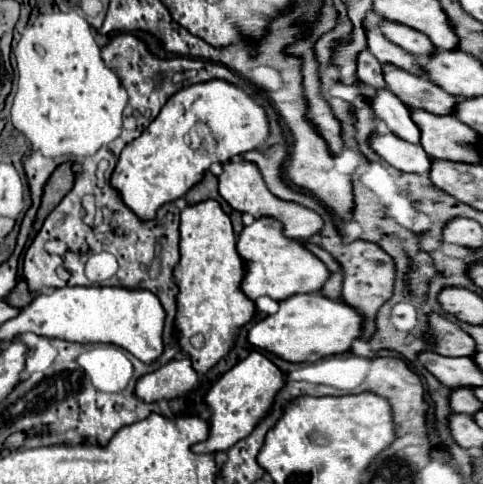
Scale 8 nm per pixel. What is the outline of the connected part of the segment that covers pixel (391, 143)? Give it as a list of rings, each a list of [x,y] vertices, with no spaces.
[[[376,132],[370,138],[370,146],[376,150],[380,158],[402,172],[412,174],[428,174],[432,166],[432,158],[422,150],[420,144],[410,144],[390,132]]]

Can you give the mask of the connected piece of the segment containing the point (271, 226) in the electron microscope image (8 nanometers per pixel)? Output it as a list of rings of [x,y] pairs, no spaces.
[[[262,216],[242,230],[238,236],[238,252],[246,260],[246,278],[242,280],[242,292],[252,300],[268,296],[276,302],[282,302],[294,294],[320,292],[326,278],[330,276],[330,270],[326,270],[326,266],[322,266],[322,262],[318,262],[318,258],[314,258],[314,254],[306,250],[300,240],[288,238],[284,234],[282,222],[270,216]]]

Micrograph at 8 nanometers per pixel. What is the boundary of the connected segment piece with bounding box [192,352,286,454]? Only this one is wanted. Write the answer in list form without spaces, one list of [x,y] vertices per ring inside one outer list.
[[[252,352],[246,360],[238,362],[232,370],[228,370],[206,394],[206,402],[212,408],[210,416],[210,436],[206,442],[198,442],[192,446],[196,454],[208,452],[226,452],[234,442],[246,438],[254,430],[254,426],[272,412],[276,394],[286,386],[284,372],[262,352]]]

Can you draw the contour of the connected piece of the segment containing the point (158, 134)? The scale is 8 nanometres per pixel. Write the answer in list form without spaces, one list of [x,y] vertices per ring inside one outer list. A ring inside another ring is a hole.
[[[220,78],[192,84],[178,90],[164,104],[156,120],[142,132],[142,136],[122,150],[110,182],[130,210],[134,210],[140,218],[154,218],[162,204],[184,196],[194,184],[198,184],[212,162],[224,164],[234,154],[256,150],[266,142],[268,134],[270,126],[264,108],[242,88]],[[198,120],[206,122],[218,138],[214,156],[208,152],[194,152],[184,144],[184,134]]]

